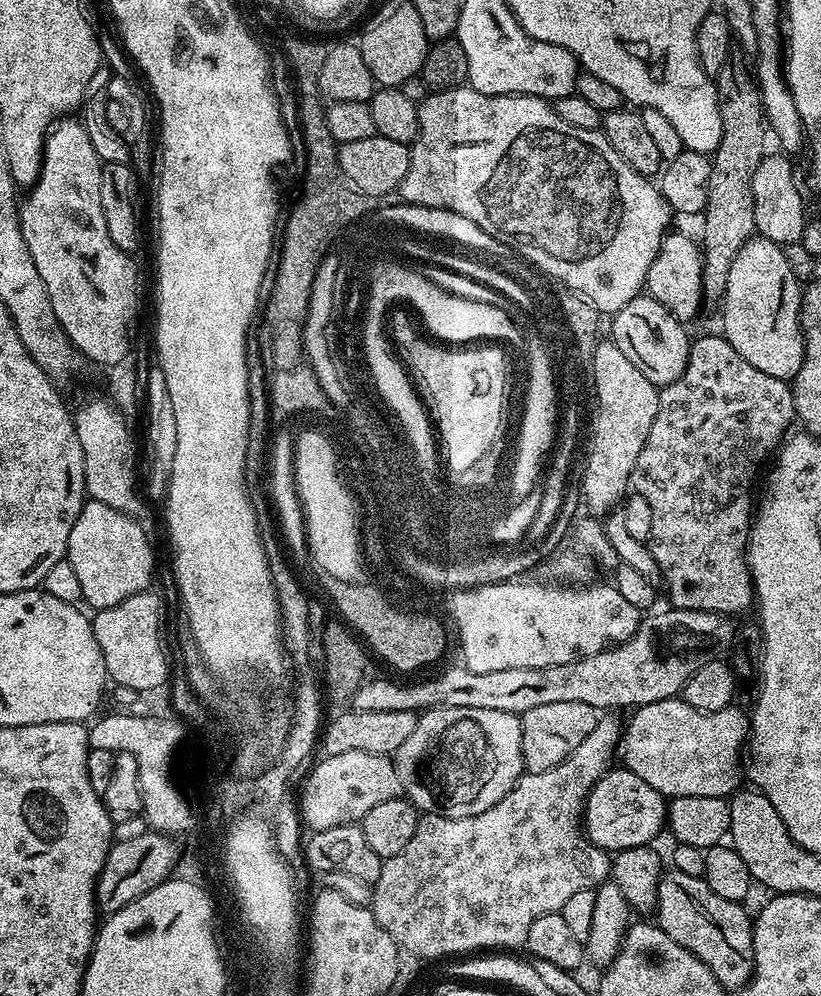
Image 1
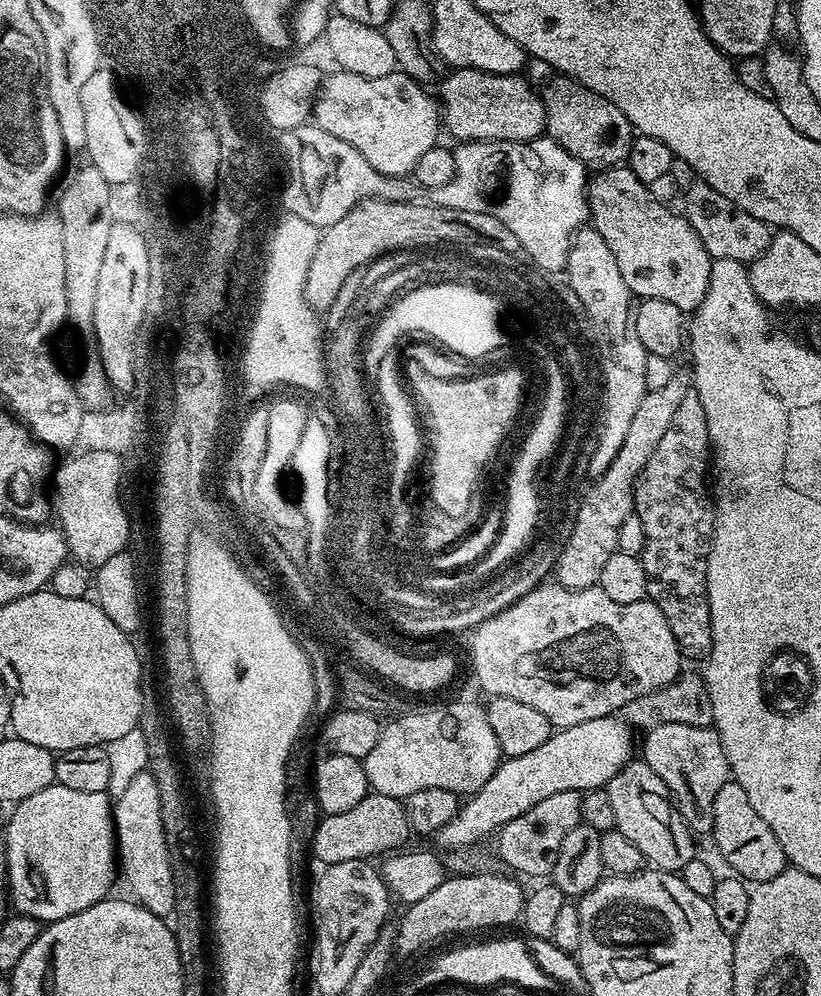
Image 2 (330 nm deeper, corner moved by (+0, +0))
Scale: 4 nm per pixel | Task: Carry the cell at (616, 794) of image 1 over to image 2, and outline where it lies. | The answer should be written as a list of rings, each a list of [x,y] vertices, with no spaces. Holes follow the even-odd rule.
[[[562,790],[562,794],[550,794],[538,806],[530,806],[526,814],[518,814],[510,822],[502,825],[496,840],[496,852],[500,860],[513,873],[524,876],[547,877],[552,871],[554,862],[558,862],[558,850],[562,846],[566,834],[574,830],[582,822],[582,796],[574,790]]]

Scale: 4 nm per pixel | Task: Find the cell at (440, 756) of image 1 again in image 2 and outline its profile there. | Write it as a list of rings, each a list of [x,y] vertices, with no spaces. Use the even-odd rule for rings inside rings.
[[[456,700],[453,704],[440,704],[437,708],[424,708],[421,712],[413,710],[404,716],[389,719],[381,727],[378,742],[374,742],[374,750],[364,756],[362,763],[369,789],[378,794],[403,798],[418,790],[433,788],[450,790],[455,796],[467,798],[490,782],[501,759],[498,738],[494,738],[490,718],[486,718],[484,708],[468,700]]]

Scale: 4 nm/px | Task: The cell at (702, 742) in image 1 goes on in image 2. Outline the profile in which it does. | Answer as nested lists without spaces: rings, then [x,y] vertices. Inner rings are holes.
[[[619,715],[590,718],[590,722],[578,722],[578,726],[553,731],[548,740],[530,750],[530,754],[501,759],[490,782],[467,797],[461,803],[459,814],[436,832],[435,847],[468,848],[488,835],[499,833],[503,824],[518,818],[518,814],[526,814],[530,806],[538,806],[538,802],[550,798],[550,794],[562,794],[562,790],[583,794],[605,787],[629,762],[632,736],[628,732],[632,733],[629,725]]]

